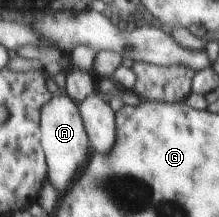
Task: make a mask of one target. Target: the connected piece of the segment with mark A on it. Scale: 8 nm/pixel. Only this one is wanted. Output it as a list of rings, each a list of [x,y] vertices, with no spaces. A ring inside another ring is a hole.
[[[58,91],[55,98],[49,101],[43,108],[41,116],[41,128],[44,132],[44,152],[48,152],[48,166],[50,166],[50,182],[54,184],[60,198],[66,196],[66,192],[72,188],[72,184],[78,180],[82,168],[88,164],[92,156],[92,144],[85,130],[79,104],[68,94]]]

